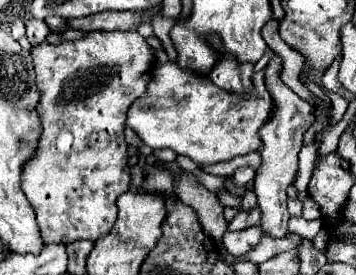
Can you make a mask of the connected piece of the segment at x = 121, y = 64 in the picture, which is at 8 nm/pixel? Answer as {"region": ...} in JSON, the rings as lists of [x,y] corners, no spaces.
{"region":[[[94,30],[74,42],[60,42],[56,48],[44,48],[42,42],[32,48],[32,56],[40,92],[36,112],[42,134],[36,148],[38,154],[26,160],[22,168],[22,190],[36,212],[44,244],[70,244],[76,240],[96,242],[112,230],[118,216],[116,198],[130,188],[128,144],[122,124],[126,120],[126,108],[146,90],[156,52],[136,30]]]}

